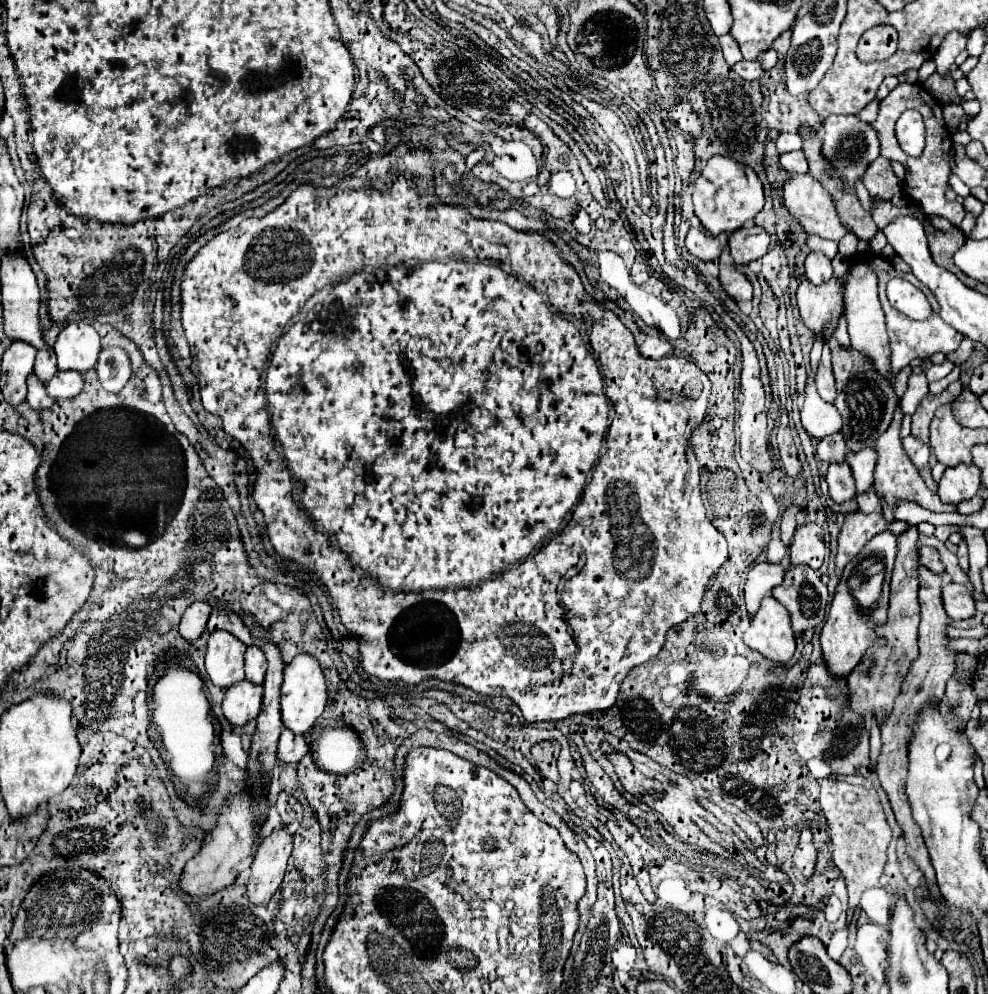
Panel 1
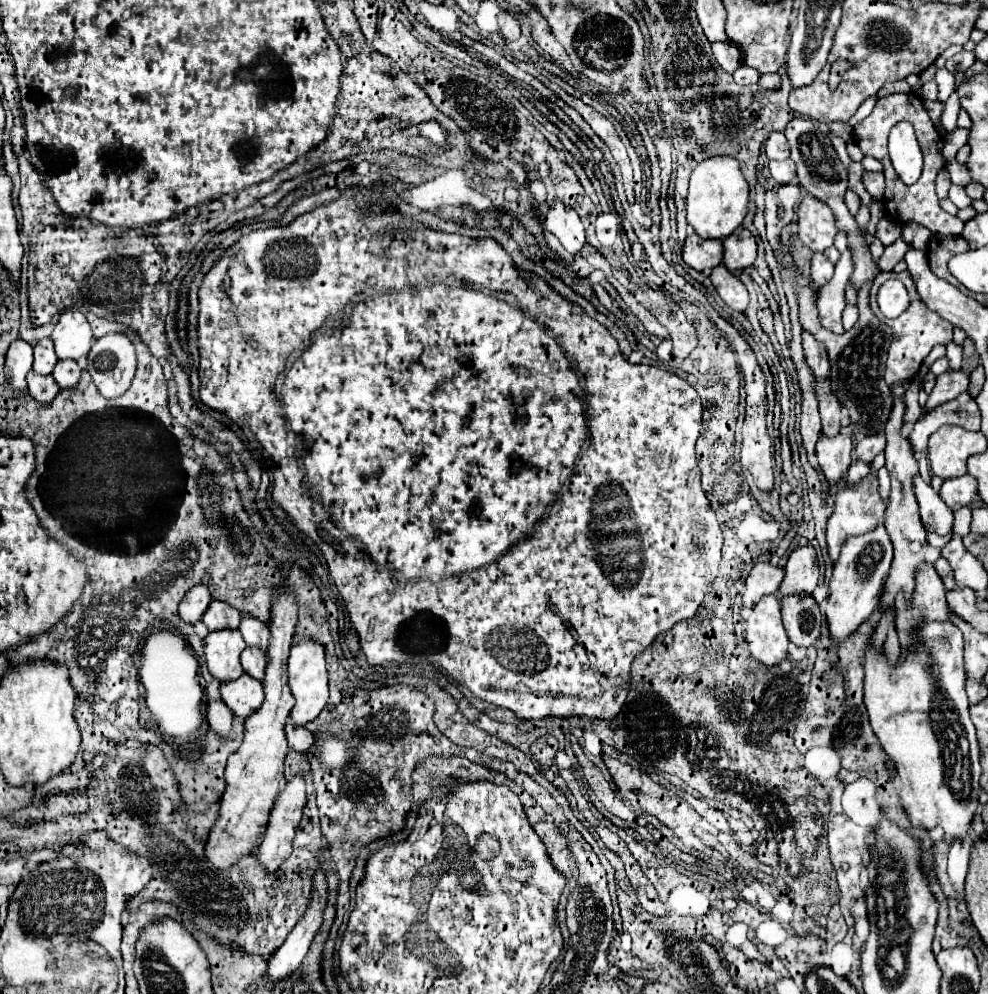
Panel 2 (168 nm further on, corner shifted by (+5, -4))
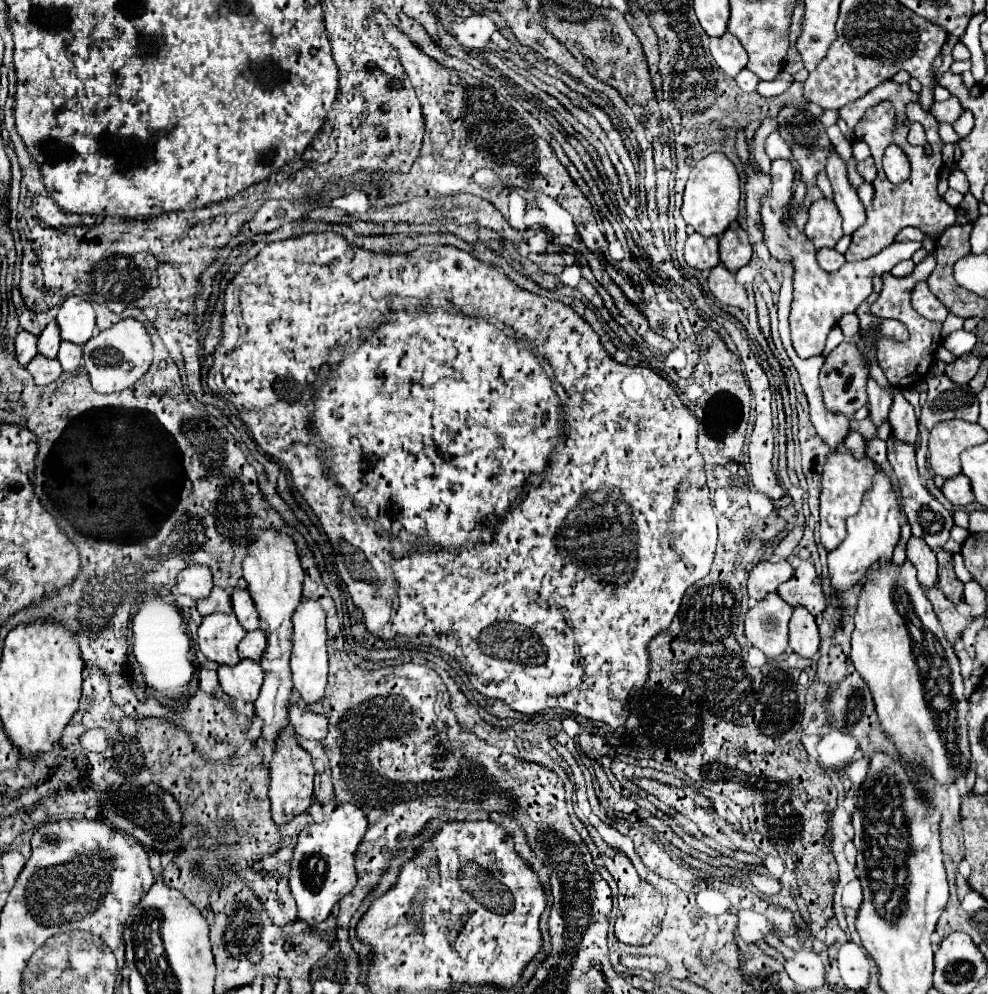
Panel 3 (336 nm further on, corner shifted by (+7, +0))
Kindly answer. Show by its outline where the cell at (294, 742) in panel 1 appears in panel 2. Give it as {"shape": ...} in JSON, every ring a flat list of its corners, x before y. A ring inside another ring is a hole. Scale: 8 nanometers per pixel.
{"shape":[[292,721,286,725,286,737,288,737,288,747,294,751,308,751,314,745,314,733,308,731,306,727,298,727]]}

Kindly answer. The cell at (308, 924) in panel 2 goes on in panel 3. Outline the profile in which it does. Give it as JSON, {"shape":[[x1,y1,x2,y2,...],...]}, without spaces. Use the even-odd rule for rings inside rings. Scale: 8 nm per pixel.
{"shape":[[344,803,334,807,332,813,326,815,322,823,308,825,304,833,300,833,300,839,292,857,290,889,298,905,298,919,304,921,308,927,326,921,330,915,330,909,356,885,354,853,366,833,366,825,368,821,362,809,350,803]]}

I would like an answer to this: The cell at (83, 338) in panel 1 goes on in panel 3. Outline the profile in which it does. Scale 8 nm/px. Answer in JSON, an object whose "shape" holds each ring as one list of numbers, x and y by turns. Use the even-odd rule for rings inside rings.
{"shape":[[70,297,62,303,58,311,58,327,62,341,70,341,74,345,84,345,94,331,94,309,88,301,80,297]]}

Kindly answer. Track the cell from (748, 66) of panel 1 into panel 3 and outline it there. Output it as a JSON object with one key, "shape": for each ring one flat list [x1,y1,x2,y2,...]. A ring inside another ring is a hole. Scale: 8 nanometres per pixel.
{"shape":[[742,69,738,75,736,75,736,83,740,85,740,89,744,89,744,91,756,91,756,85,758,85,758,77,752,73,752,71,748,71,748,69]]}

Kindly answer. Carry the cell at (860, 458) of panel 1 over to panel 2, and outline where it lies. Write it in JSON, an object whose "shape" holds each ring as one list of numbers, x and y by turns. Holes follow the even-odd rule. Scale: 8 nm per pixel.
{"shape":[[874,433,874,435,870,435,870,437,860,439,860,441,856,443,856,447,854,447,854,453,856,453,858,459,862,459,862,461,866,461,866,463,872,463,872,459,874,459,878,453,882,453,884,447,886,447,886,437,880,435,880,433]]}

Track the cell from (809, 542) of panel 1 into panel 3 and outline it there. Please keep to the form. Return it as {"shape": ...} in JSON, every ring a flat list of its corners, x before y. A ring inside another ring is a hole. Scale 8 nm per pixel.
{"shape":[[800,561,794,575,778,587,778,595,792,607,804,605,812,615,818,615,826,607,826,599,812,561]]}

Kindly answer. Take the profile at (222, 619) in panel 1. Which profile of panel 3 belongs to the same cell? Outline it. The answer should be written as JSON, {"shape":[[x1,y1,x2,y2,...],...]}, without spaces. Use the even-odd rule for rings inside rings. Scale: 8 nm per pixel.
{"shape":[[214,587,210,597,206,597,204,601,198,601,196,609,202,617,212,615,212,613,232,613,232,597,228,591]]}

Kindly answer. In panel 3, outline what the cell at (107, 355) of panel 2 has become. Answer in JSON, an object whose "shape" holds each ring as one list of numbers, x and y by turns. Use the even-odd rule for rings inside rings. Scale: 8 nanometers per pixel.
{"shape":[[132,317,118,321,110,329,96,333,84,345,84,367,90,375,92,389,98,393,118,393,134,385,152,363,152,345,146,329]]}

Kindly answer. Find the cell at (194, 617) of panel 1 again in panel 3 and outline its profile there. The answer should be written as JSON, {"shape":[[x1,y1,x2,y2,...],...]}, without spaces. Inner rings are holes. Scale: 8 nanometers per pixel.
{"shape":[[204,565,186,567,178,575,176,589,178,589,178,593,192,597,194,601,200,601,200,599,208,597,208,593,212,591,212,573,210,573,210,569,204,567]]}

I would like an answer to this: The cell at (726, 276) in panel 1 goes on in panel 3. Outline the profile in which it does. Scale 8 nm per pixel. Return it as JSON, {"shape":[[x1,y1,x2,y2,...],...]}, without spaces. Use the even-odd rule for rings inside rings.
{"shape":[[720,263,708,275,710,291,718,301,730,307,742,307,746,303,746,289,736,281,736,277]]}

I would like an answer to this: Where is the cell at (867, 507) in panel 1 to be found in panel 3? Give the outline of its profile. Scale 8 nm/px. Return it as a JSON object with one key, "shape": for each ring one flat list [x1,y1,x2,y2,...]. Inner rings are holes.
{"shape":[[850,429,848,437,844,439,844,447,846,447,848,451,852,451,852,455,854,455,856,459,864,459,864,457,866,457,864,439,862,439,862,435,858,435,856,431]]}

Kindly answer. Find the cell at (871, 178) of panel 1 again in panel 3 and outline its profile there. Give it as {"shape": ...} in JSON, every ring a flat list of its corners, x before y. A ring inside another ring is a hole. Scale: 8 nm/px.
{"shape":[[868,157,868,159,862,161,862,163,858,163,856,169,858,169,858,173,864,177,866,183,872,183,872,181,876,179,876,167,874,167,874,159,872,159,872,157]]}

